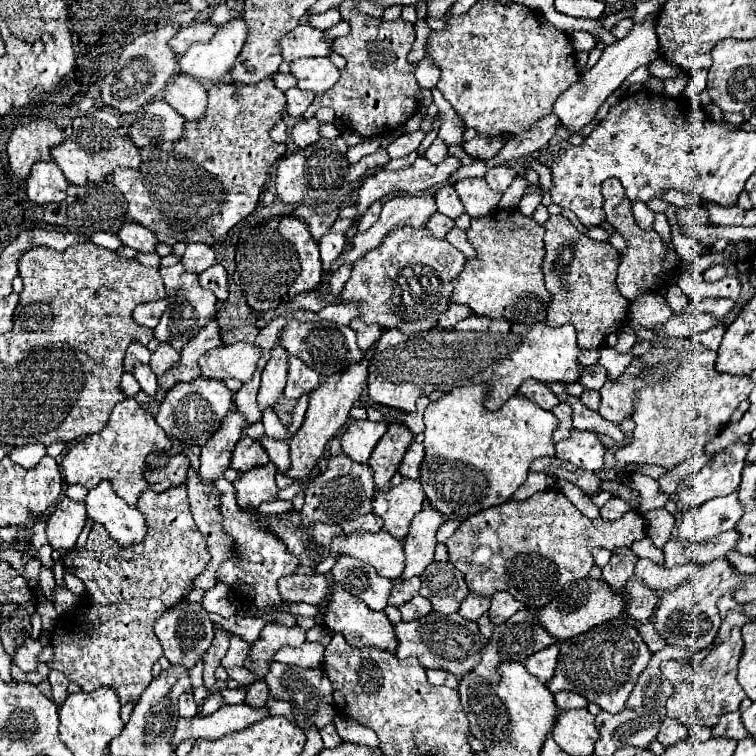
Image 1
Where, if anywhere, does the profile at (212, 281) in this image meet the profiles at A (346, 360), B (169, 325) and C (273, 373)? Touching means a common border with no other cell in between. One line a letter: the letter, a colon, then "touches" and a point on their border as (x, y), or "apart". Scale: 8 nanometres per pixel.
A: apart
B: touches (207, 288)
C: apart

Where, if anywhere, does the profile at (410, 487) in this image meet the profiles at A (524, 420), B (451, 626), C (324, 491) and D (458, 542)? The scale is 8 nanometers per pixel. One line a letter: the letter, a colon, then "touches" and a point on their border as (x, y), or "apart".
A: touches (422, 489)
B: apart
C: touches (371, 500)
D: apart

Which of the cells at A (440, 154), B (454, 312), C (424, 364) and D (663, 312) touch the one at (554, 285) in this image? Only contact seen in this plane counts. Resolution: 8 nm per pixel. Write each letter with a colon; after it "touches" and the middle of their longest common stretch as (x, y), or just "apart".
A: apart
B: apart
C: touches (563, 325)
D: touches (628, 314)

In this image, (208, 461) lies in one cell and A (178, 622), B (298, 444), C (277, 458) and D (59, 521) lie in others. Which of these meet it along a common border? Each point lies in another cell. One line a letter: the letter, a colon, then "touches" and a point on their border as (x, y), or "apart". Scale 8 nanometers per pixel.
A: apart
B: apart
C: apart
D: apart

